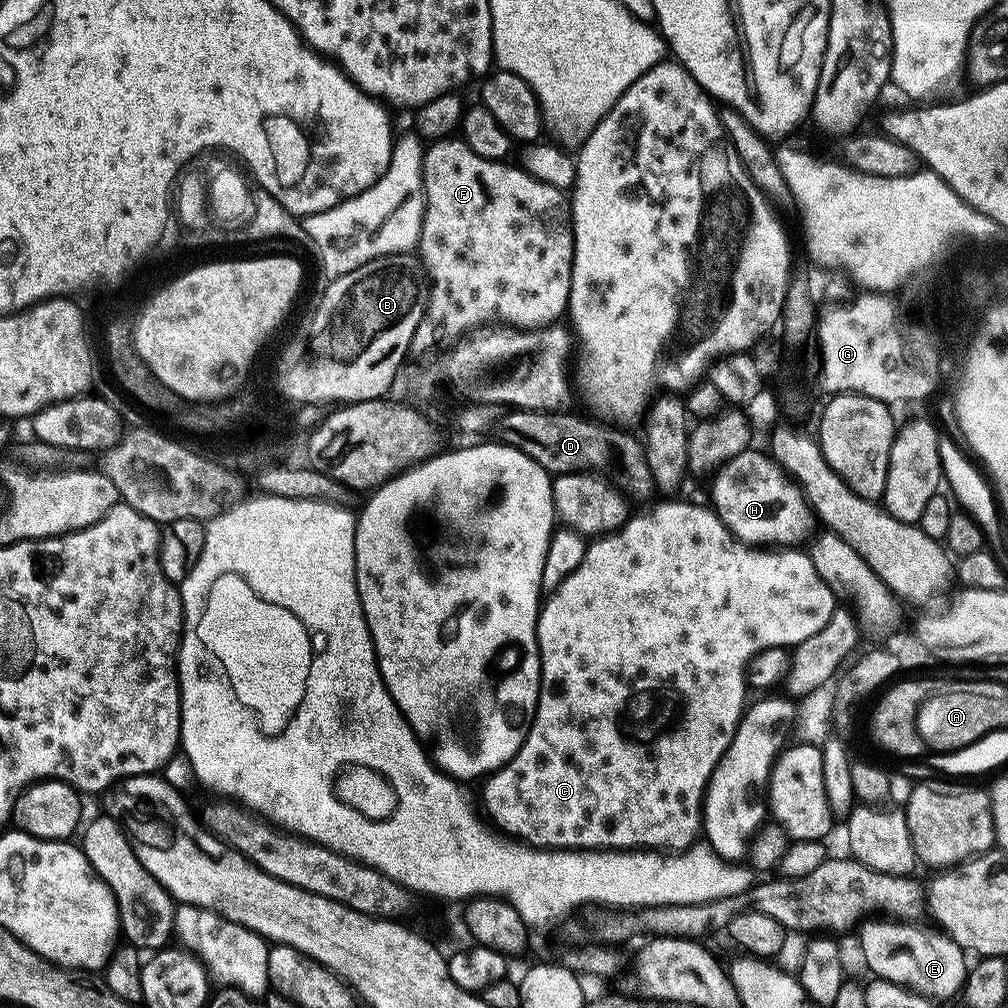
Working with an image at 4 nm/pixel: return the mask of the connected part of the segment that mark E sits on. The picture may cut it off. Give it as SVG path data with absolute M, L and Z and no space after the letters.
M896 918L865 919L860 928L860 952L873 977L900 984L933 1002L948 1000L959 993L968 979L969 961L963 948L942 934L931 936L912 924Z

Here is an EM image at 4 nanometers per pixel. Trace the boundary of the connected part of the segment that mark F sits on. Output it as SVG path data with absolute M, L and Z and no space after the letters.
M445 138L429 143L422 152L420 175L424 189L424 221L420 231L418 255L424 262L424 269L428 271L430 281L430 295L428 310L424 314L423 322L416 331L419 343L432 344L443 336L459 337L477 326L483 325L492 315L496 315L505 325L517 326L519 329L537 329L544 325L553 324L561 319L570 298L570 282L572 281L572 263L574 262L574 234L572 233L572 209L565 193L561 189L543 184L529 176L523 167L511 168L511 163L499 160L487 160L474 154L471 146L460 138Z

